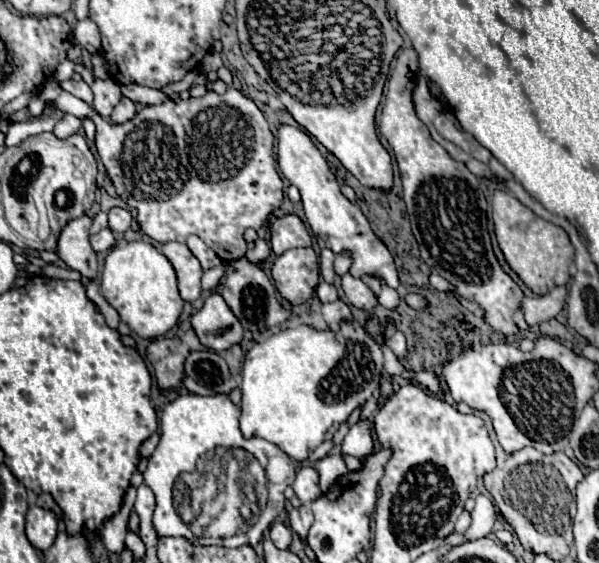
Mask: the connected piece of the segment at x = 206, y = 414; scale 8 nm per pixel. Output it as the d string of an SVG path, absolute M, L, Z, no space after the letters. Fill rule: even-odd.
M182 394L170 404L166 404L162 418L160 418L160 444L156 446L152 458L150 458L150 468L144 472L144 482L150 486L150 490L156 496L156 510L154 510L154 528L158 536L184 536L192 544L206 544L206 542L222 542L222 538L194 538L190 534L190 528L178 518L178 512L174 512L174 502L172 502L172 486L174 480L178 478L180 472L194 470L196 460L200 454L216 448L216 446L240 446L248 450L250 454L256 456L256 460L262 466L268 466L268 460L272 456L284 456L284 452L262 440L262 438L244 438L240 432L240 406L236 406L226 394L218 396L198 396L198 394Z

